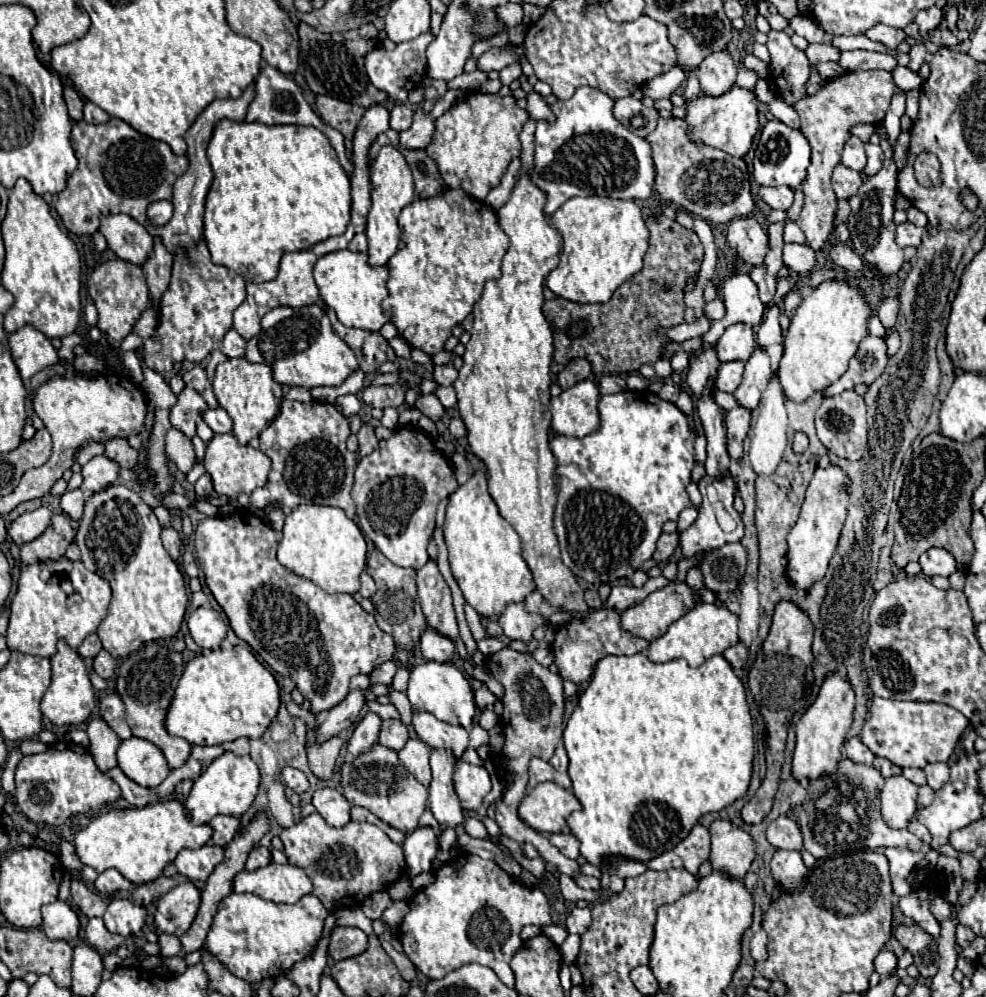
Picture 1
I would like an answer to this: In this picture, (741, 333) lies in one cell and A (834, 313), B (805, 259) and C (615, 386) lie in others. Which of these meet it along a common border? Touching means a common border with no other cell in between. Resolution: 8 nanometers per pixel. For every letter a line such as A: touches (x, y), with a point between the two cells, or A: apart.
A: apart
B: apart
C: apart

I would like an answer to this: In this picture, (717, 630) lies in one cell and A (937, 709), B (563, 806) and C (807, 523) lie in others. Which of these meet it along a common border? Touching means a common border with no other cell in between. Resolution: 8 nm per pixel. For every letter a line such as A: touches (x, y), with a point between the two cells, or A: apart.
A: apart
B: apart
C: apart

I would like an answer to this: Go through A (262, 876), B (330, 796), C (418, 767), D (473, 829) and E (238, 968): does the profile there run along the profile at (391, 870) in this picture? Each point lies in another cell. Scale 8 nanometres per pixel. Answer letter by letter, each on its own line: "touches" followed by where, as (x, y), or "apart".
A: touches (305, 874)
B: touches (329, 823)
C: apart
D: apart
E: touches (321, 902)

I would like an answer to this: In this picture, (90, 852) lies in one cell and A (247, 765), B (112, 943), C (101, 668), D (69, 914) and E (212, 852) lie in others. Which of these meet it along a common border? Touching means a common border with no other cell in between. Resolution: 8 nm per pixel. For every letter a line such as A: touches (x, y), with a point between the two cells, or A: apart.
A: touches (190, 819)
B: apart
C: apart
D: apart
E: touches (189, 847)

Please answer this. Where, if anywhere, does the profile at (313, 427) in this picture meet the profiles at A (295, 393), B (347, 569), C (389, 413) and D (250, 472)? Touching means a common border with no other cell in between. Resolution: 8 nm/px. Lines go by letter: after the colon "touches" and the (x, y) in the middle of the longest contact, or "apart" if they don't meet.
A: touches (296, 400)
B: touches (327, 505)
C: apart
D: touches (269, 470)

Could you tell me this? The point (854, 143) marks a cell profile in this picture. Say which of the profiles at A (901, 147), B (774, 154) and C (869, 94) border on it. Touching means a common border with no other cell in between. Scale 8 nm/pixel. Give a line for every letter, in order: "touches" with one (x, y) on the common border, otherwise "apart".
A: apart
B: apart
C: touches (842, 148)

